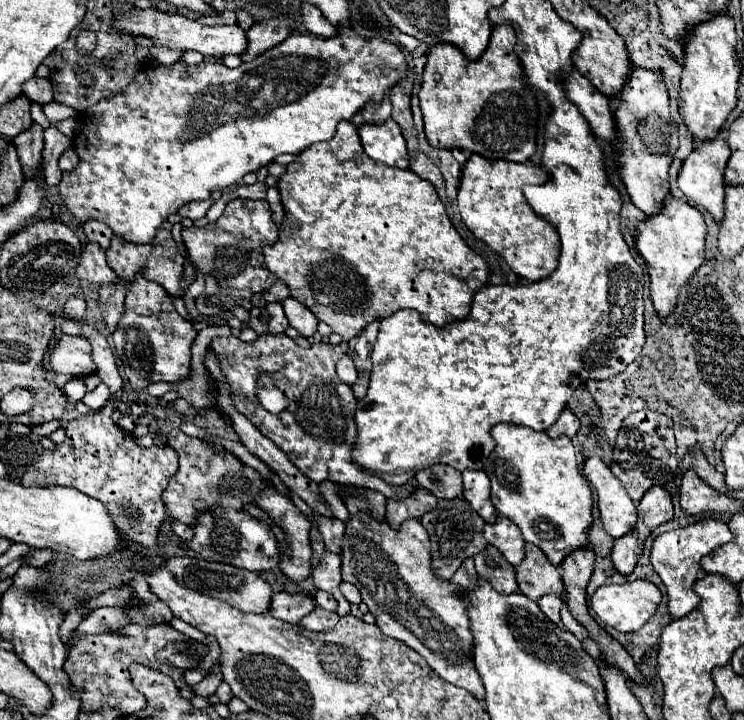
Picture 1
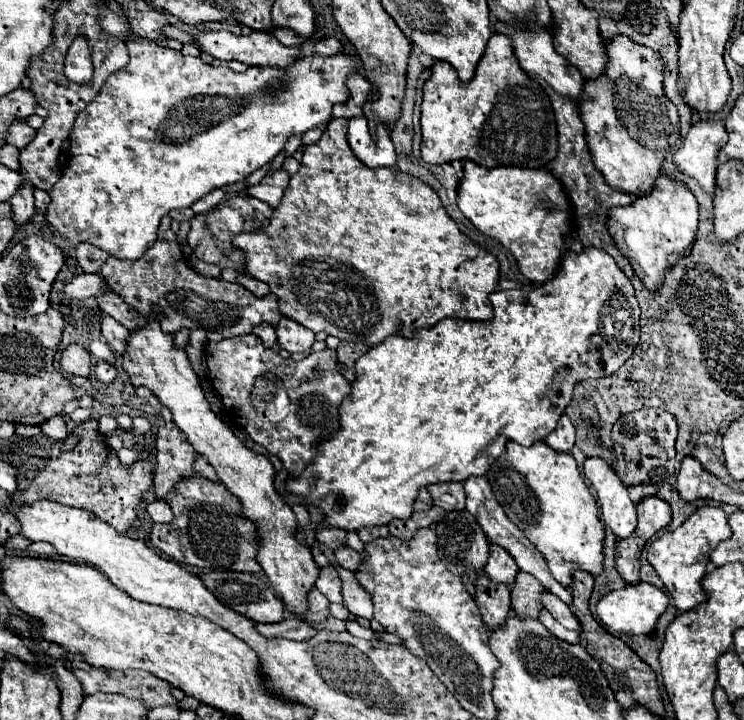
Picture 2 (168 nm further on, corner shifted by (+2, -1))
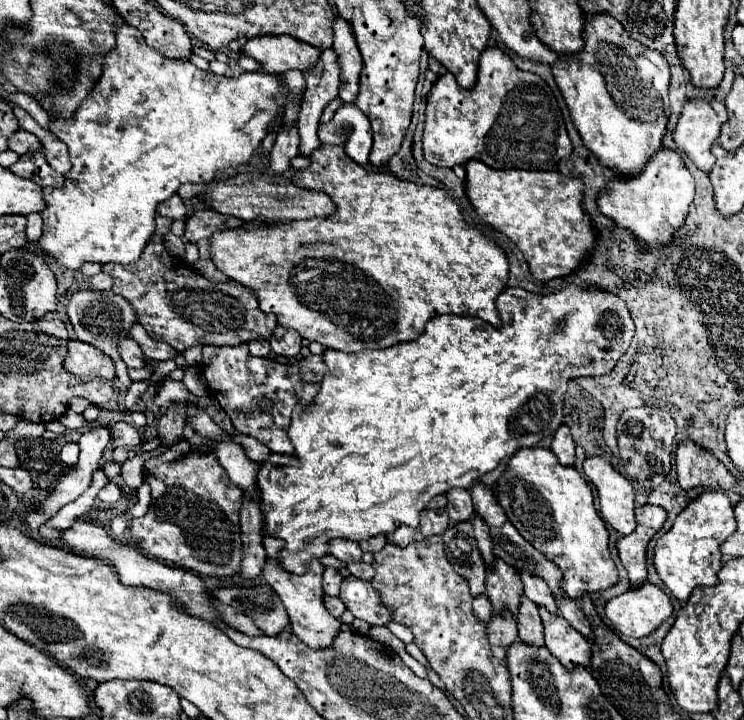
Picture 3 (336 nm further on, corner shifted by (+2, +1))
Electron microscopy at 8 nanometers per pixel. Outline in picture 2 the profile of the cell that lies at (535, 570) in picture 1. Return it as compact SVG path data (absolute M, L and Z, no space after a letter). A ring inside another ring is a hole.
M520 572L514 586L512 586L512 610L516 616L522 618L538 618L538 612L542 610L540 604L540 594L546 592L534 576Z

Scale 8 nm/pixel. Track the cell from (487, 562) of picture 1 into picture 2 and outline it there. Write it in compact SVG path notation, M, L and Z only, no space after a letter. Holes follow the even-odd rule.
M484 572L478 574L476 584L476 604L482 612L482 620L490 630L498 630L506 624L506 618L510 616L510 588L506 584L496 584L484 576Z

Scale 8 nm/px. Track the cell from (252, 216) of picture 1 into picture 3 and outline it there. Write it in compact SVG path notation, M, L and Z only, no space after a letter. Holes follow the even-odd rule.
M204 208L204 210L196 210L188 220L186 220L186 232L184 236L196 244L196 240L200 238L212 238L212 234L216 230L228 230L230 226L238 226L242 224L238 218L230 218L224 214L218 214L212 208Z

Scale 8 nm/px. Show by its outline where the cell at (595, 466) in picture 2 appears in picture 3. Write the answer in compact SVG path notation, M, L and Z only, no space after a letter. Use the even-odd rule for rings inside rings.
M600 456L584 460L584 474L598 492L602 518L624 536L634 532L634 488L630 480Z

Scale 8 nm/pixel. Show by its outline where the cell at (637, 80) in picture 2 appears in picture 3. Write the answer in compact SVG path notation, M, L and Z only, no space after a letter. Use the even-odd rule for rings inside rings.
M608 14L586 16L584 40L586 46L580 54L564 56L558 66L552 66L554 80L570 108L570 118L578 128L582 142L596 154L598 162L614 168L620 176L636 176L662 148L662 138L666 136L666 124L670 118L670 66L658 50L650 50L640 42L634 42L630 34L626 34L624 26Z

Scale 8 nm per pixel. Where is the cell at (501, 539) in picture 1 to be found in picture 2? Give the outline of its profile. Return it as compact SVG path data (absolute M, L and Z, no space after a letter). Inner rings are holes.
M490 544L490 558L488 558L484 572L490 580L512 586L516 580L516 574L518 574L518 566L514 564L514 558L510 558L510 554L506 554L504 548Z

